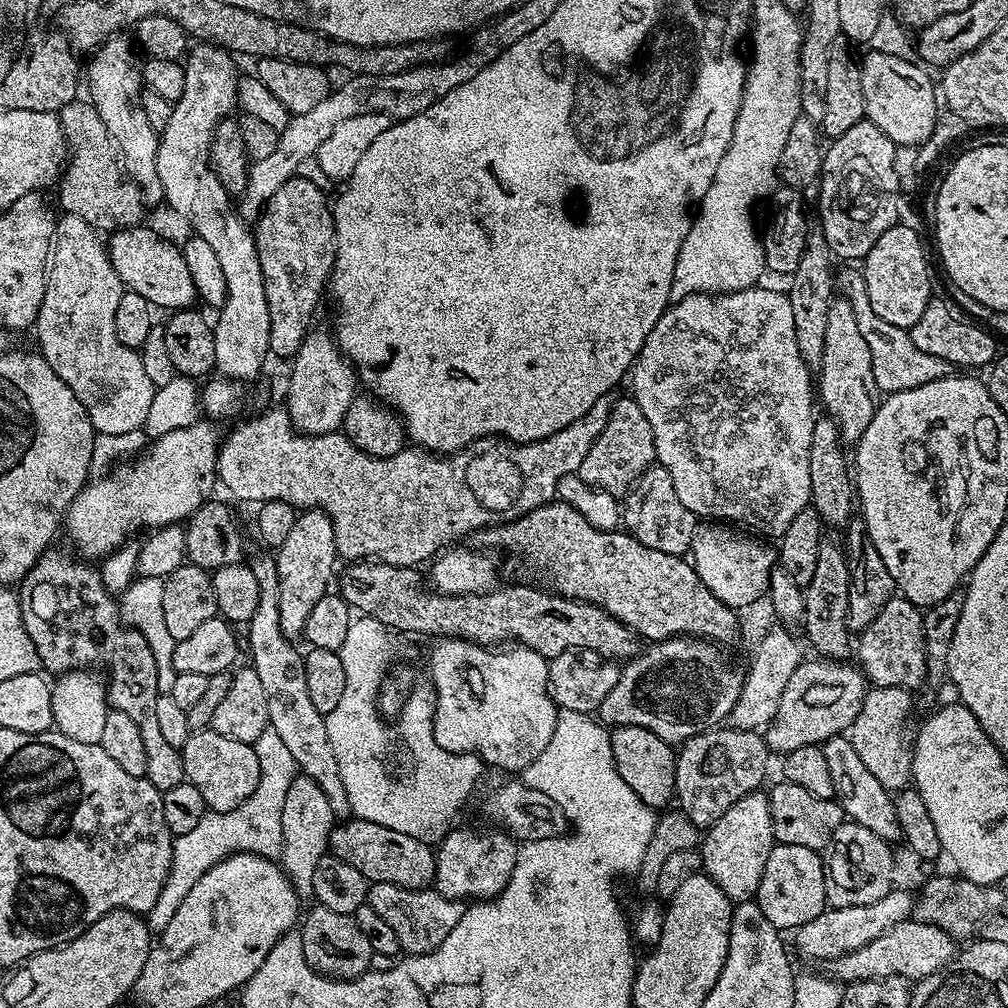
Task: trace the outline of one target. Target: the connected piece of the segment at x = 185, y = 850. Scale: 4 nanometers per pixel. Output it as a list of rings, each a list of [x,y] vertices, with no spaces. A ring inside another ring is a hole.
[[[271,725],[259,735],[253,748],[259,762],[259,782],[254,793],[234,810],[205,811],[189,833],[173,839],[171,868],[168,870],[157,902],[146,916],[146,923],[153,933],[159,934],[164,931],[194,883],[198,882],[206,870],[224,860],[226,856],[236,855],[237,852],[248,852],[268,859],[279,859],[282,846],[282,807],[288,788],[298,774],[298,766],[292,753]]]

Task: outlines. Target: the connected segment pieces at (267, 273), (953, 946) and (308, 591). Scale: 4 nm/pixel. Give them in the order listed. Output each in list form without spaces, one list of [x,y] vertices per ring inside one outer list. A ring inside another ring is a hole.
[[[302,175],[290,177],[264,203],[264,211],[260,219],[255,221],[254,235],[258,262],[262,266],[264,275],[264,289],[266,290],[266,306],[270,310],[270,346],[269,353],[275,356],[295,357],[300,349],[300,343],[310,331],[308,323],[320,304],[320,295],[325,295],[332,275],[332,263],[336,261],[336,222],[334,208],[330,203],[330,196],[323,192],[319,184],[306,179]]]
[[[915,918],[904,920],[898,926],[886,930],[882,938],[874,938],[866,946],[831,961],[831,975],[840,982],[857,980],[890,980],[899,978],[904,982],[919,982],[930,974],[940,972],[958,951],[957,941],[936,926],[924,924]]]
[[[304,510],[297,515],[286,540],[274,552],[278,570],[278,622],[282,634],[289,638],[304,635],[306,618],[318,606],[322,597],[329,595],[328,583],[336,568],[338,557],[334,546],[334,526],[325,512]]]

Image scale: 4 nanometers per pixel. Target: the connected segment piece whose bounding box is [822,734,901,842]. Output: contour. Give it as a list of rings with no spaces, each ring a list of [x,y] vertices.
[[[844,734],[832,736],[824,741],[822,747],[830,770],[830,779],[834,782],[834,799],[844,811],[845,817],[853,824],[866,826],[866,830],[878,834],[878,838],[889,842],[899,841],[901,833],[893,793],[866,770],[851,739]]]

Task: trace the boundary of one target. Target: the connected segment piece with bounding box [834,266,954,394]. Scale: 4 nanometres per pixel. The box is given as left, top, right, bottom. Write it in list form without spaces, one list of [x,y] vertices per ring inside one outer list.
[[[844,266],[835,273],[834,284],[839,295],[850,302],[854,310],[854,318],[858,322],[858,331],[866,338],[866,346],[870,346],[870,358],[874,366],[874,382],[877,389],[884,394],[914,390],[914,386],[926,386],[926,382],[934,382],[938,378],[953,375],[954,365],[942,358],[934,358],[934,354],[922,354],[918,346],[914,346],[912,333],[907,328],[890,326],[883,318],[874,314],[874,306],[870,306],[870,298],[866,294],[864,273],[859,267]]]

